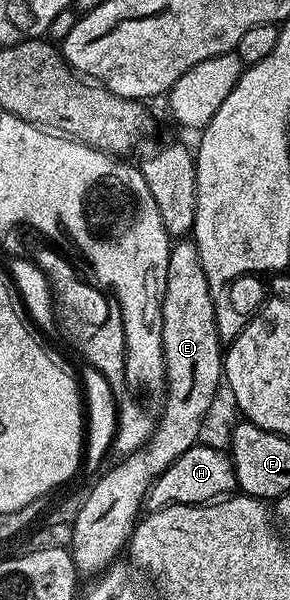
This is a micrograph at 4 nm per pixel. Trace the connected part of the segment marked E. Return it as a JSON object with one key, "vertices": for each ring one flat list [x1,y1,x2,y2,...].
{"vertices":[[179,238,172,243,169,254,169,278,165,286,163,299,163,349,165,350,165,366,167,367,167,402,163,406,163,413,155,433,143,448,139,448,129,456,124,456,111,469,108,467,102,473,103,477,91,488,91,493,84,495,84,505,77,520,72,524,71,545,69,551,76,569,80,573,102,573,104,568,110,568,120,559,119,551,128,547,131,534,135,530,137,521,145,508,147,494,153,482,159,477,185,450,194,448,200,443,199,431,211,412,211,403,219,392,219,384,224,383,223,358,225,355,224,341,219,338,217,318,215,317,215,303,209,290,209,282,205,278,205,266,201,264,201,254,194,239]]}

